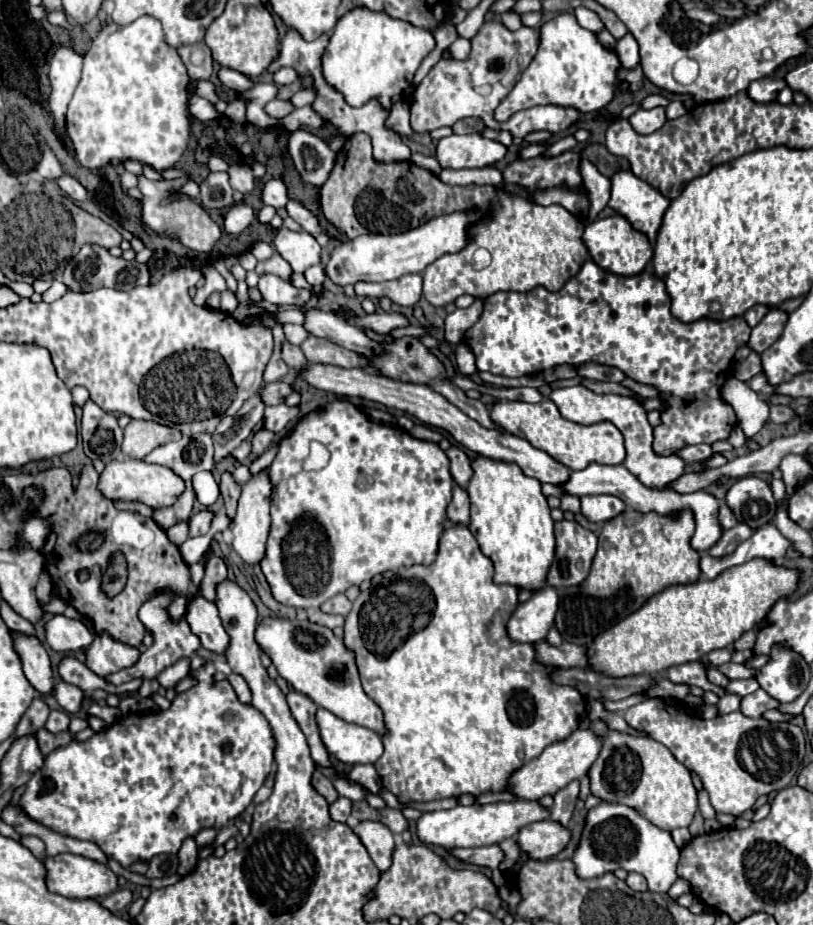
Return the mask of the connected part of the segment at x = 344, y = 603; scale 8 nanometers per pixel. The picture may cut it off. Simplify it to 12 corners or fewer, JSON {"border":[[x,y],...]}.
{"border":[[335,595],[321,605],[323,613],[347,617],[351,601]]}

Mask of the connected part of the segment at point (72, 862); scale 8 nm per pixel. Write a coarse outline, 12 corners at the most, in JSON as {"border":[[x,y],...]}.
{"border":[[81,855],[49,857],[49,889],[105,897],[111,869]]}

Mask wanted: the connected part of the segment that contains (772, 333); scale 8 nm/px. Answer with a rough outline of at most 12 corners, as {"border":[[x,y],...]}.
{"border":[[771,309],[753,327],[747,347],[763,353],[781,337],[787,313]]}

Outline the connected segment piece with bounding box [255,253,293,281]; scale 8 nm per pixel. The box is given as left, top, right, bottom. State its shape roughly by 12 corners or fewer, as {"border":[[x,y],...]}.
{"border":[[279,253],[259,261],[255,271],[291,281],[293,269]]}

